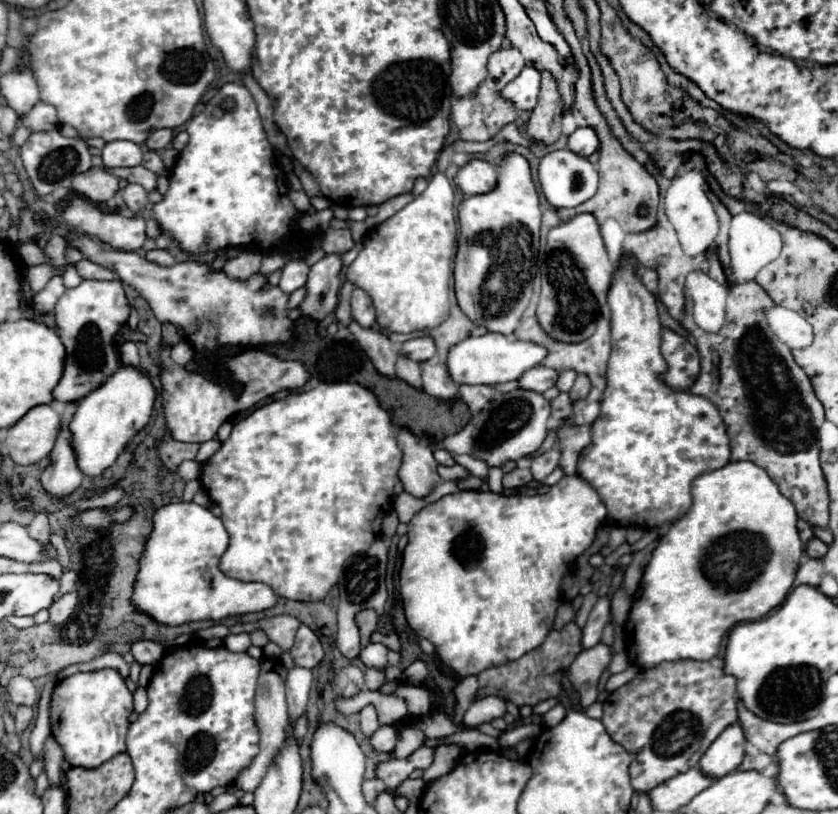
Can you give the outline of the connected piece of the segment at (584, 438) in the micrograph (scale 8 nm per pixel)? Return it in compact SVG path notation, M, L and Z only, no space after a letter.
M562 419L556 425L556 447L560 451L558 467L564 475L576 475L578 453L590 445L588 425L574 425L572 419Z

